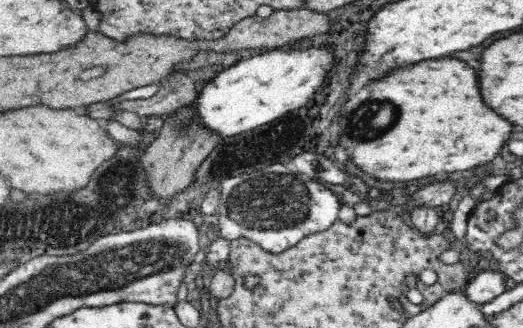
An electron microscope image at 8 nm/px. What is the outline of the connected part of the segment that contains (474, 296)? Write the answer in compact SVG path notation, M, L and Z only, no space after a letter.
M486 269L480 271L480 274L477 274L462 292L468 304L483 305L496 298L504 289L502 275L494 270Z

